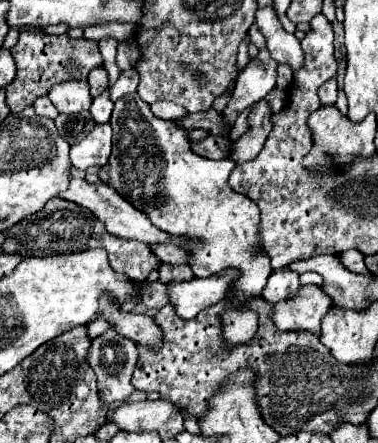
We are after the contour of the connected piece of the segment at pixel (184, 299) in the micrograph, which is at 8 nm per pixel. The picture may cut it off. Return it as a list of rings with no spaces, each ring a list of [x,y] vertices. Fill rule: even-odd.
[[[225,269],[221,275],[211,275],[205,279],[195,277],[185,283],[167,285],[177,315],[183,319],[193,319],[205,307],[223,301],[231,291],[231,285],[237,281],[237,275],[239,269]]]

